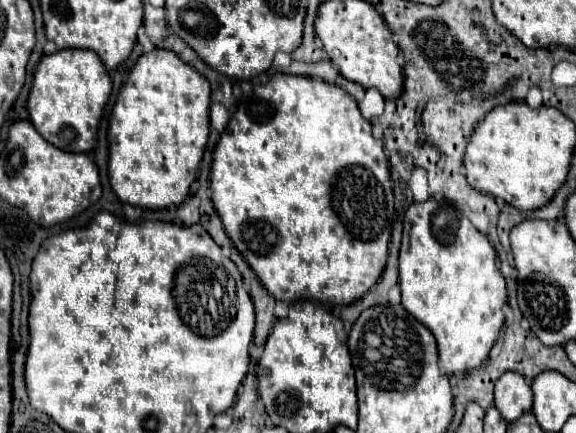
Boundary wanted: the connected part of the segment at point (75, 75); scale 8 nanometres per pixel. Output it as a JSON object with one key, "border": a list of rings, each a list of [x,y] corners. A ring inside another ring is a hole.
{"border":[[[59,50],[55,54],[45,54],[35,68],[33,88],[27,100],[29,120],[49,144],[65,152],[89,152],[95,146],[99,120],[109,94],[111,80],[95,52]]]}

